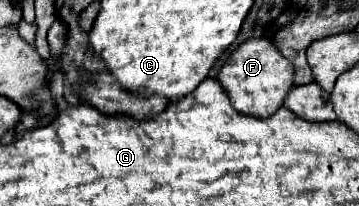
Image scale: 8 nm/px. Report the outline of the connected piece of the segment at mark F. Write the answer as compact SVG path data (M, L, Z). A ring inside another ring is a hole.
M251 38L239 44L229 54L225 64L219 68L215 80L223 84L235 110L265 118L269 114L275 114L277 108L283 106L285 94L293 86L293 66L287 58L279 54L269 38Z

